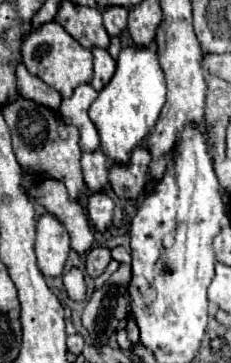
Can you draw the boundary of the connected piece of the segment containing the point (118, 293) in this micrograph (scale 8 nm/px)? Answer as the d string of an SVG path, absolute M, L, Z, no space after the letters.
M120 265L120 269L104 283L104 287L96 289L94 295L92 295L92 299L88 301L88 305L86 305L84 313L82 313L82 325L90 331L92 339L96 341L96 345L108 343L110 335L128 317L128 307L130 307L128 285L130 285L130 265Z

